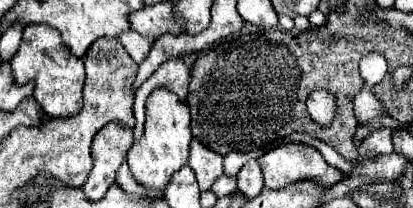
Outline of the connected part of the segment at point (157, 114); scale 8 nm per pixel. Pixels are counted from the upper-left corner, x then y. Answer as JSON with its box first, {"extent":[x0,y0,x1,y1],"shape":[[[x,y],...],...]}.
{"extent":[127,88,191,190],"shape":[[[157,88],[147,98],[147,122],[143,138],[133,144],[131,152],[127,152],[127,164],[135,180],[149,190],[165,190],[173,172],[189,160],[189,144],[191,144],[191,116],[189,108],[169,90]]]}

